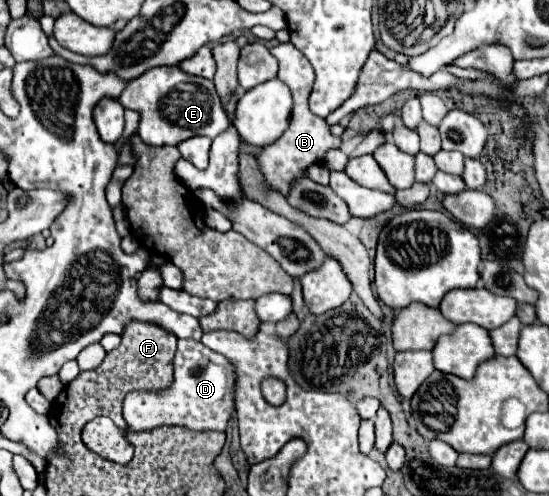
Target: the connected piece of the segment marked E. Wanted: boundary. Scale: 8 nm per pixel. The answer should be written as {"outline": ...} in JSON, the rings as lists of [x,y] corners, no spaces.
{"outline":[[[175,66],[151,68],[137,80],[131,80],[119,96],[119,102],[125,109],[139,112],[141,120],[137,132],[145,144],[153,146],[175,146],[191,136],[215,138],[217,134],[225,132],[225,128],[229,128],[229,120],[221,110],[213,82],[185,74]]]}

